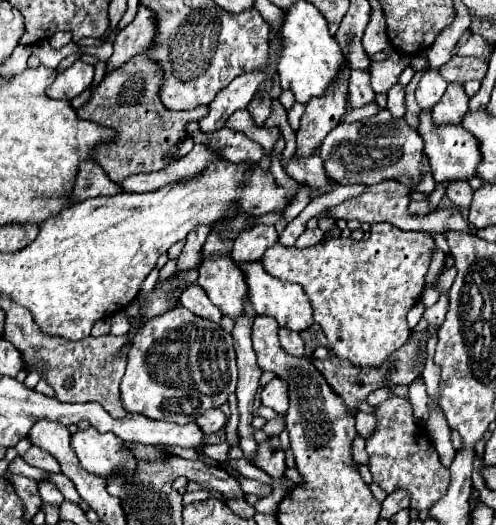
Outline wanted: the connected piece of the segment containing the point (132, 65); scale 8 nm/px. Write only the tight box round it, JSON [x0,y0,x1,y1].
[78,50,208,184]

